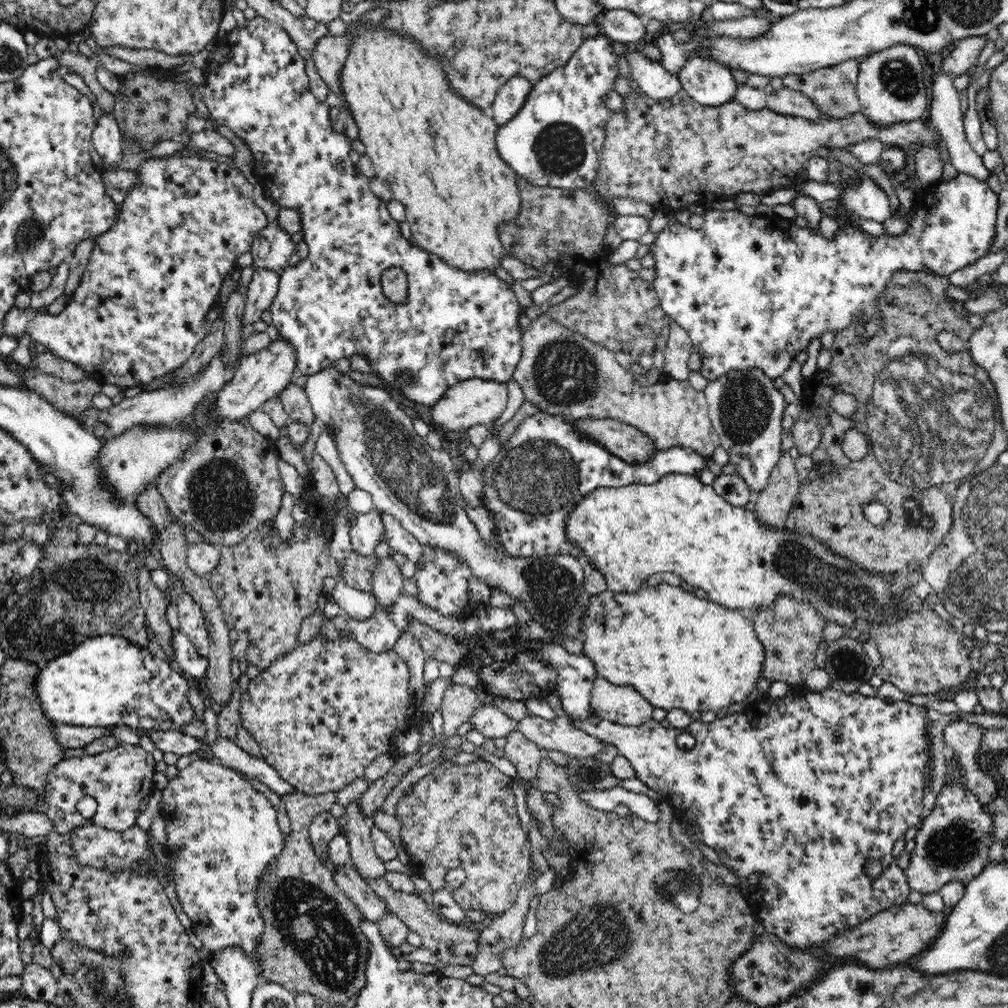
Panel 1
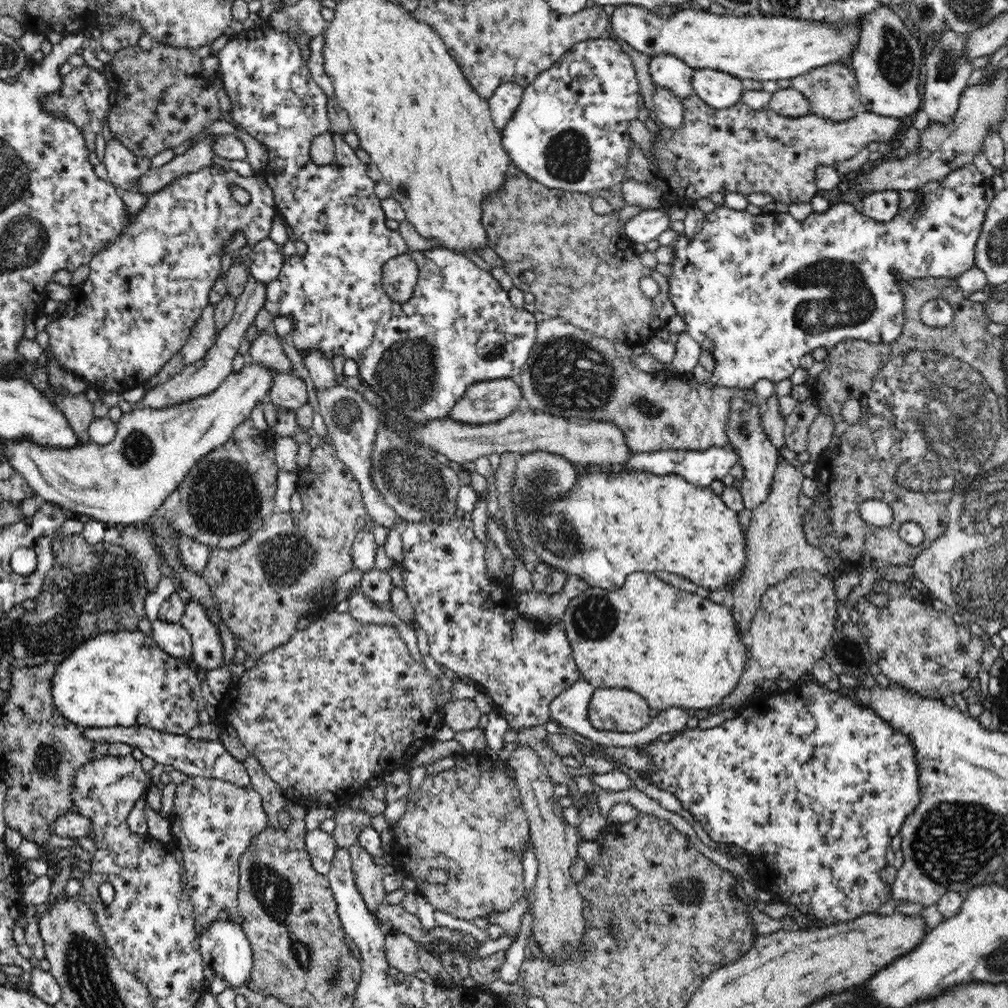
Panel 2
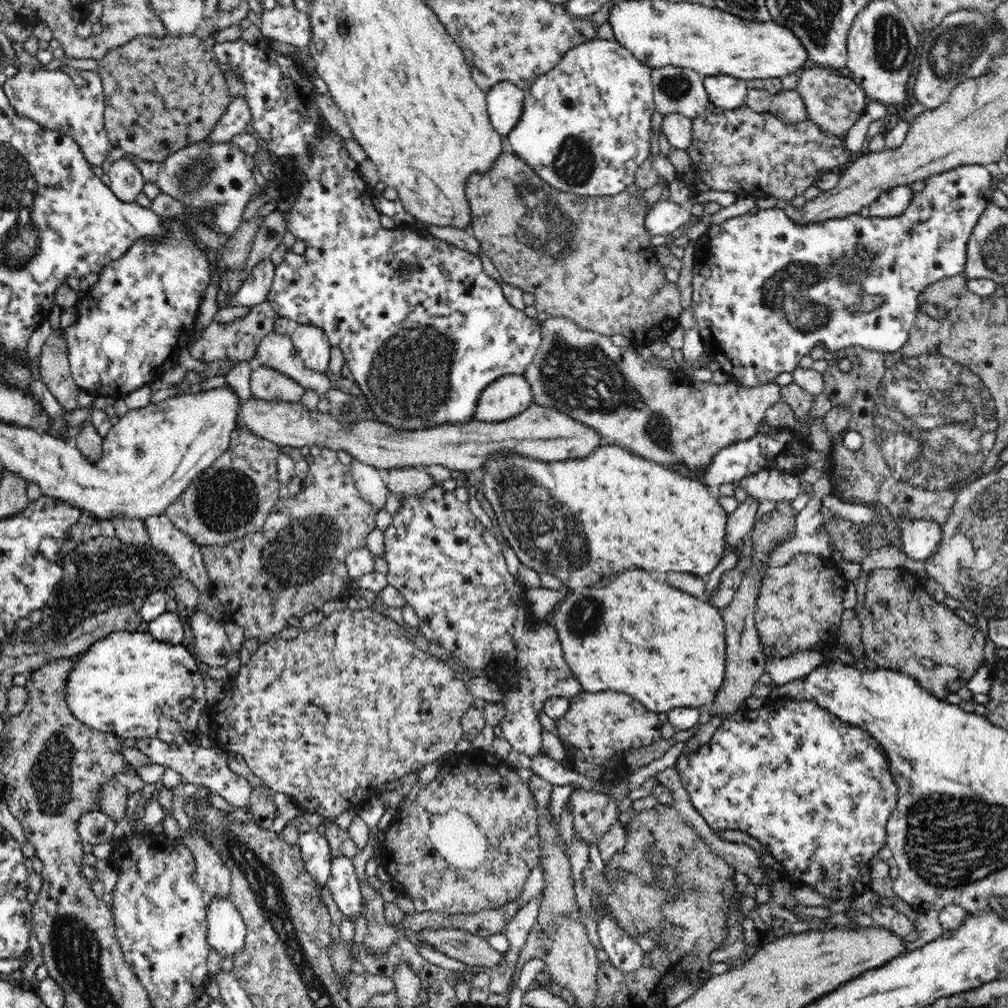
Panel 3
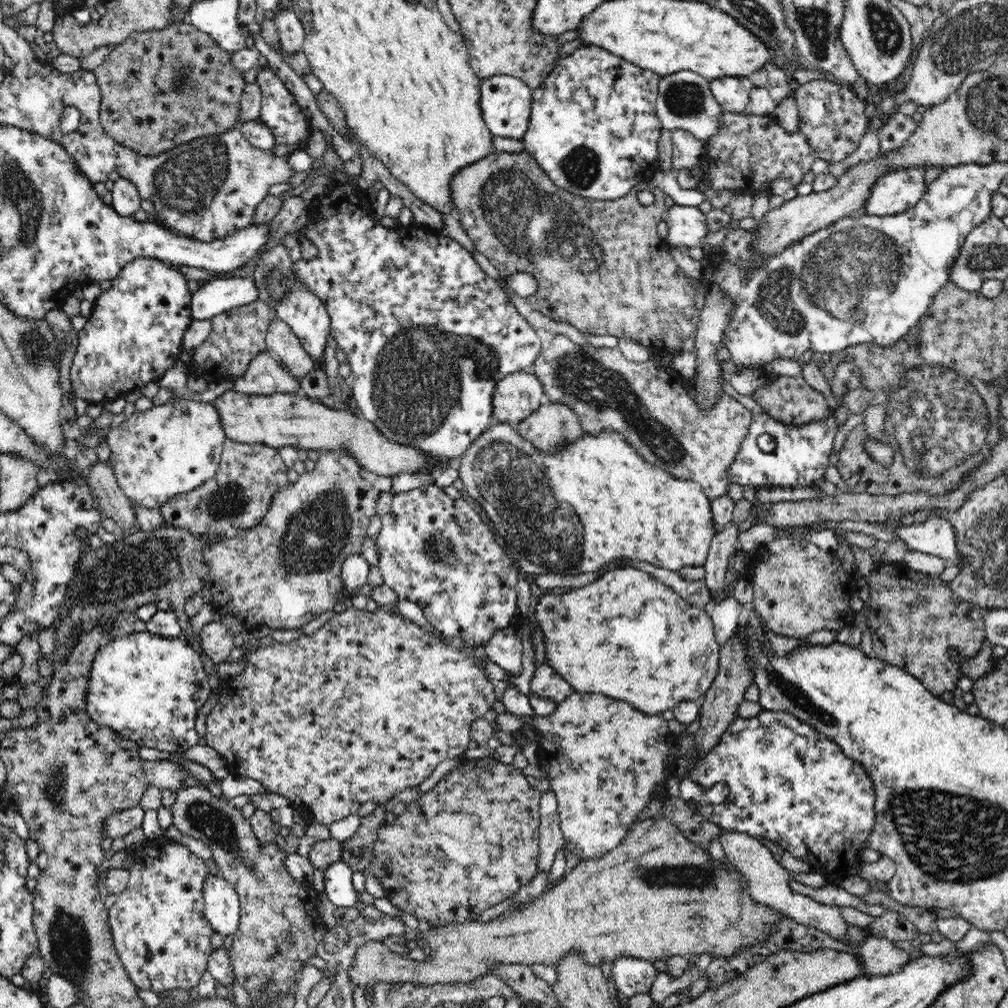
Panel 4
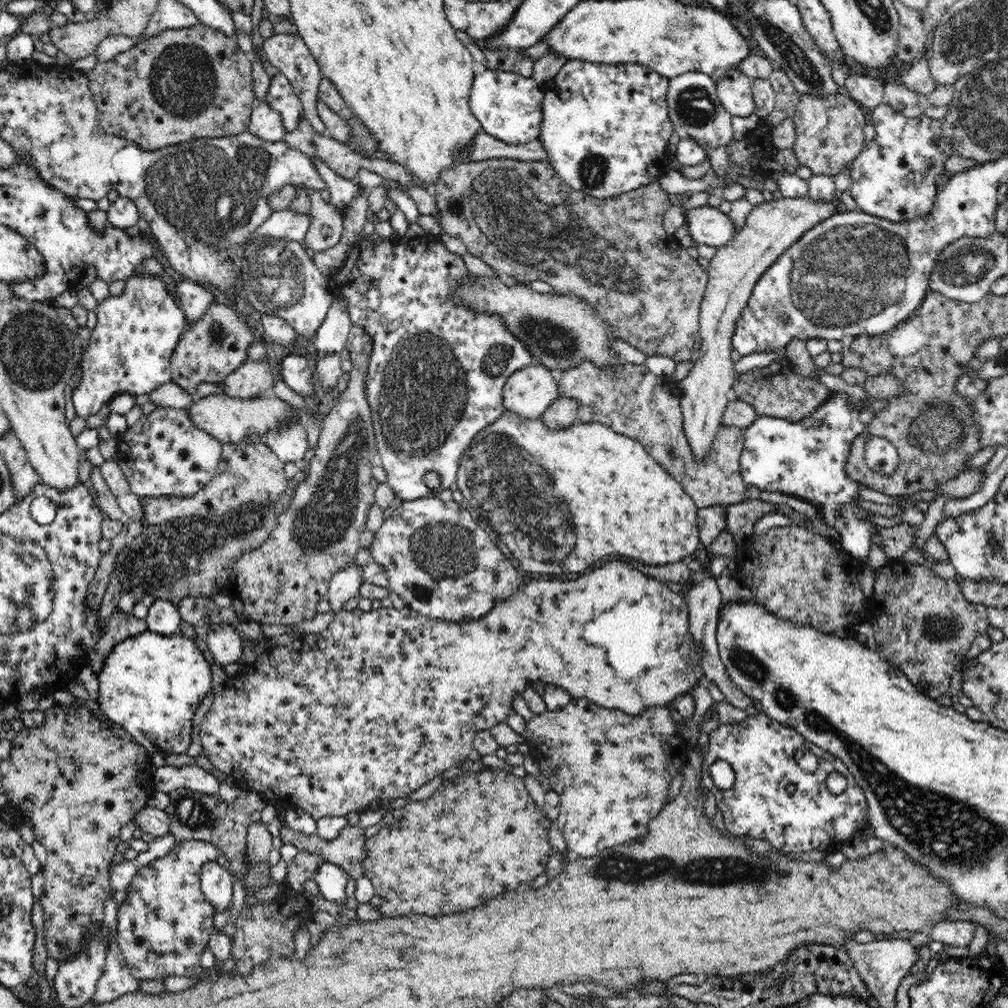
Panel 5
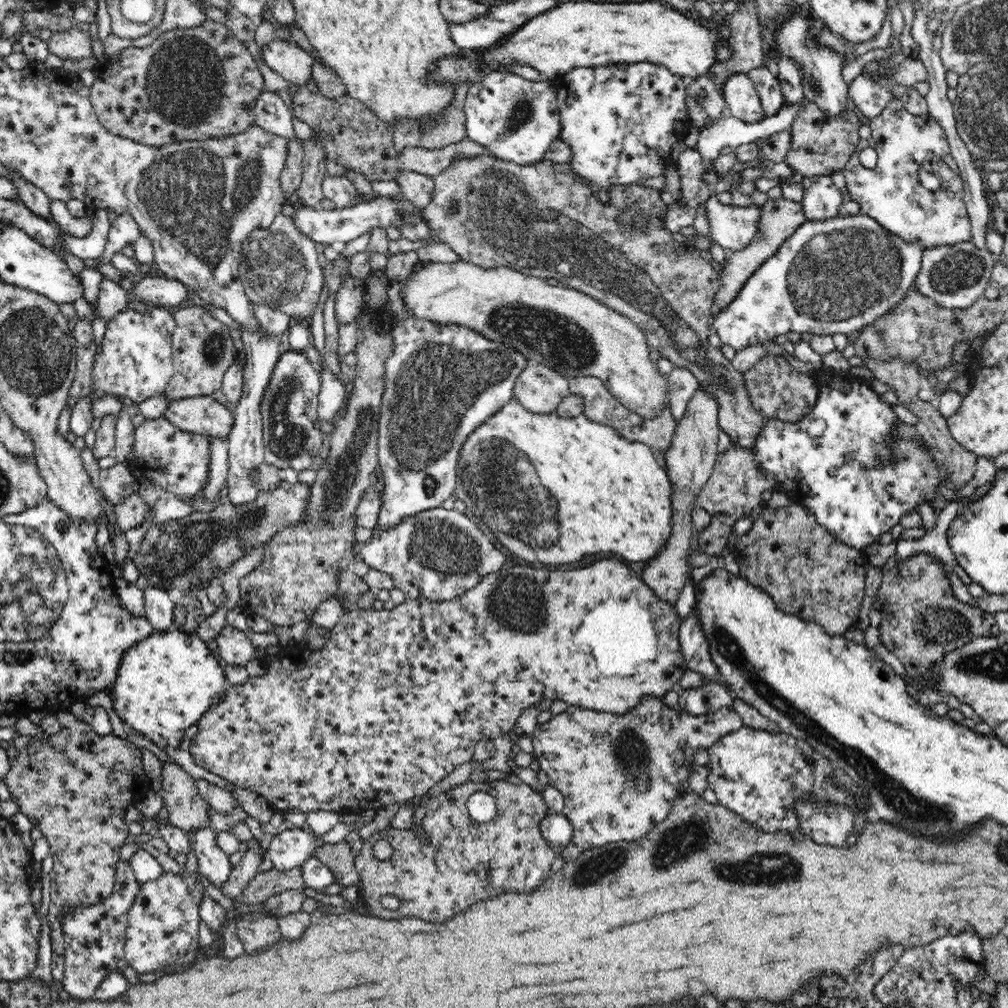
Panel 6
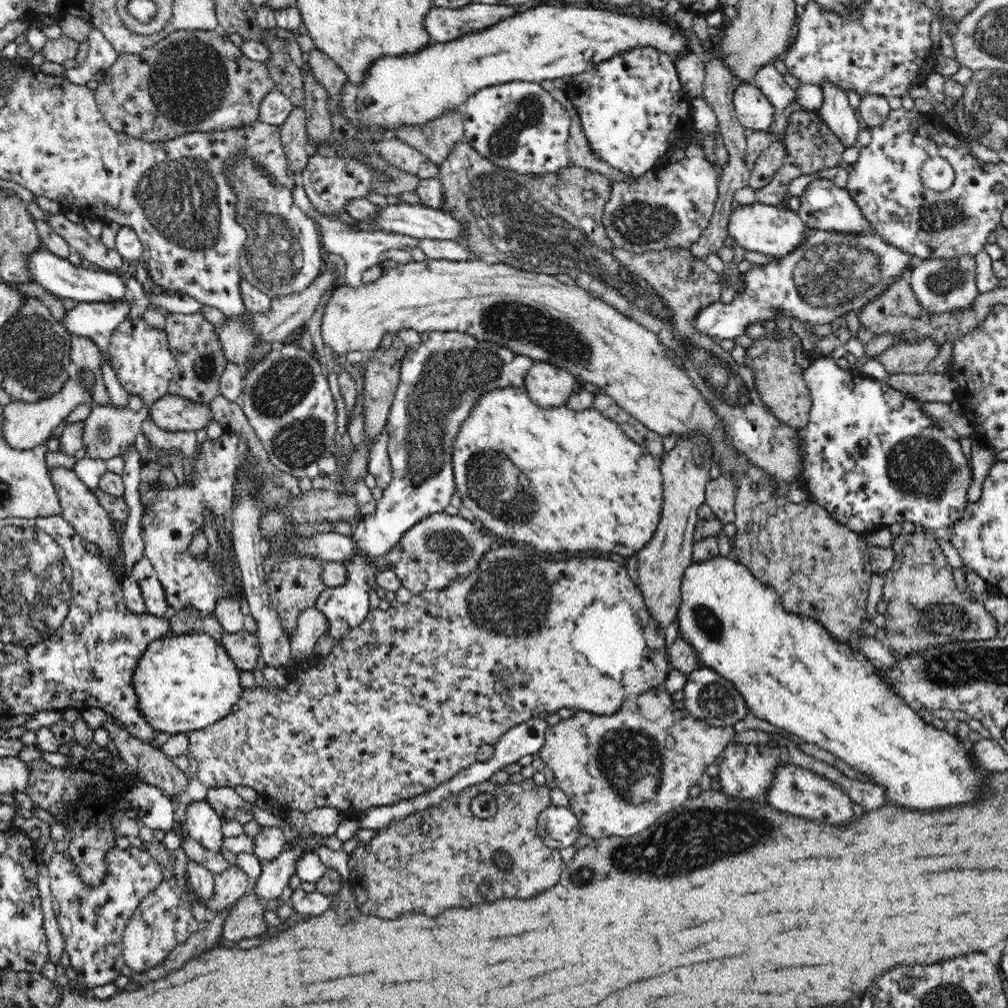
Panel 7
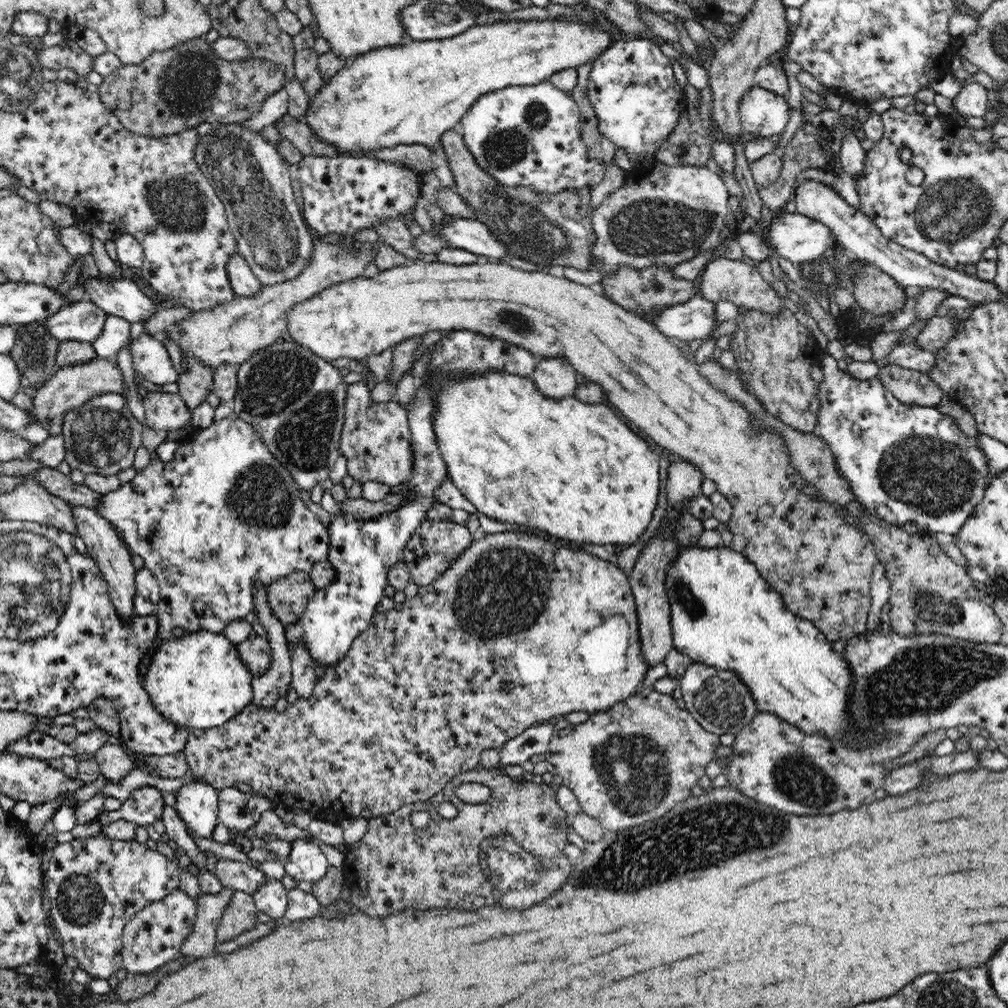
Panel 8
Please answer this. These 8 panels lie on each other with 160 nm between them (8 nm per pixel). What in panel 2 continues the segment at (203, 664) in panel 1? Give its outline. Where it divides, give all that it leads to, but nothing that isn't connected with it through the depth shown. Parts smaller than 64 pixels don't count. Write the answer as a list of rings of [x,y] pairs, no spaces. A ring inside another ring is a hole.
[[[157,619],[152,623],[153,639],[158,646],[173,657],[192,660],[192,643],[190,634],[179,623],[164,622]]]

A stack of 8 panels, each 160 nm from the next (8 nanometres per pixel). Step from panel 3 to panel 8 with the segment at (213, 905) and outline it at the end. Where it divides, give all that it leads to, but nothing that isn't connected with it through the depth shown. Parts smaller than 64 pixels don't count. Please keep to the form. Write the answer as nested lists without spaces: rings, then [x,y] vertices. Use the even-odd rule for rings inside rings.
[[[195,778],[175,792],[175,809],[198,836],[210,838],[219,822],[218,793],[206,781]]]

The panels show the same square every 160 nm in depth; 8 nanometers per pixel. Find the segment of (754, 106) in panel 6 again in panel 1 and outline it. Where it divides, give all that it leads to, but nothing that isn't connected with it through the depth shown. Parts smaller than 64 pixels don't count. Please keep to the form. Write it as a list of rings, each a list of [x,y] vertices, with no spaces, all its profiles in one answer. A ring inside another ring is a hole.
[[[702,57],[689,59],[678,78],[682,90],[704,106],[722,106],[732,101],[739,87],[728,68]]]

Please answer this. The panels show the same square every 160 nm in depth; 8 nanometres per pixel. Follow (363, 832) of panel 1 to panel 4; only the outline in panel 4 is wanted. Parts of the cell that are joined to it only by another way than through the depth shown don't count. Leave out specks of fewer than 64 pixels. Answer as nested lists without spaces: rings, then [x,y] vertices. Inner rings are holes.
[[[660,816],[649,817],[636,823],[615,849],[609,850],[602,858],[580,860],[569,874],[564,875],[523,907],[505,912],[487,922],[452,921],[447,925],[431,926],[422,934],[430,946],[430,954],[422,962],[393,953],[387,943],[382,941],[367,942],[357,950],[354,964],[350,967],[350,976],[352,984],[360,984],[362,988],[366,984],[376,984],[378,980],[384,980],[392,986],[402,982],[412,982],[420,986],[446,982],[474,982],[480,976],[490,974],[490,968],[496,962],[526,966],[558,966],[562,958],[572,950],[580,952],[584,962],[592,966],[600,966],[602,960],[612,964],[620,956],[632,956],[650,962],[664,960],[668,956],[688,954],[710,954],[712,958],[730,958],[742,948],[748,948],[746,944],[766,940],[772,928],[782,918],[786,916],[750,898],[746,879],[730,863],[714,860],[709,852],[706,853],[696,843],[680,834],[676,825],[670,821]]]

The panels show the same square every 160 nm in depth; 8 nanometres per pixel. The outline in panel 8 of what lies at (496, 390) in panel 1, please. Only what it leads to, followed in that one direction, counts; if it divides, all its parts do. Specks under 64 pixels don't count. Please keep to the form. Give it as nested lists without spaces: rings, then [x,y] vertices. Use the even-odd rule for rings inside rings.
[[[564,357],[538,358],[536,368],[529,378],[540,393],[552,399],[574,397],[582,381],[573,364]]]

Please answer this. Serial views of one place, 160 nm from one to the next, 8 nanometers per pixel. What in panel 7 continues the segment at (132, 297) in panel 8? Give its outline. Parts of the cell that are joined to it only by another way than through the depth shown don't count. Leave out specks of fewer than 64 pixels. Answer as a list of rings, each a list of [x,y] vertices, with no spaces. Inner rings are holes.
[[[46,248],[34,250],[28,254],[26,267],[32,275],[33,282],[40,284],[54,296],[64,299],[74,299],[77,303],[84,302],[116,302],[126,298],[127,286],[122,280],[122,273],[93,271],[72,265],[68,259],[58,257]]]

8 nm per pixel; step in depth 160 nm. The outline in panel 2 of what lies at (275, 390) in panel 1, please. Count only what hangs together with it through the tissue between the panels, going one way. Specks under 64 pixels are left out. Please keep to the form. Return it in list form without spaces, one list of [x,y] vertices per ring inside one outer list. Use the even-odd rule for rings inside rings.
[[[254,362],[246,363],[237,372],[230,373],[222,384],[210,394],[199,396],[193,401],[181,402],[176,406],[161,409],[135,406],[130,412],[122,413],[116,423],[116,434],[105,445],[90,442],[88,445],[60,449],[48,447],[34,441],[15,441],[2,439],[3,455],[9,460],[14,470],[17,470],[24,481],[33,488],[36,496],[44,501],[54,503],[63,508],[72,517],[85,515],[93,521],[101,521],[107,525],[118,527],[137,524],[143,526],[172,495],[192,466],[208,452],[232,436],[236,426],[240,426],[254,410],[259,402],[268,400],[268,391],[272,386],[274,370],[260,366]]]

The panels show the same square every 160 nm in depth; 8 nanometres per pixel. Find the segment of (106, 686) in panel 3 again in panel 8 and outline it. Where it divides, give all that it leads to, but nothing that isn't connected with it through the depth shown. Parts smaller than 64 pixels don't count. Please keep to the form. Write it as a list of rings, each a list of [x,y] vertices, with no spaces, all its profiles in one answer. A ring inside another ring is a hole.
[[[199,631],[175,635],[170,641],[162,642],[152,654],[148,672],[142,676],[141,682],[156,711],[174,725],[187,726],[192,730],[223,725],[248,706],[253,700],[252,678],[253,674],[240,660],[235,643],[224,637],[222,633]]]

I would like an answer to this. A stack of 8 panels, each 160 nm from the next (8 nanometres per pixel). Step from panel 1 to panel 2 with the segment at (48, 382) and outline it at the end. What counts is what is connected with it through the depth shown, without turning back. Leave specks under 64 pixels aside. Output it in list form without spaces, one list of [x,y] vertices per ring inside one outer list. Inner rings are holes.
[[[48,385],[48,390],[49,394],[55,397],[55,405],[64,413],[70,426],[75,430],[79,442],[88,445],[91,442],[88,428],[95,419],[93,403],[86,397],[85,392],[63,394],[63,392],[55,392],[55,388],[51,385]]]

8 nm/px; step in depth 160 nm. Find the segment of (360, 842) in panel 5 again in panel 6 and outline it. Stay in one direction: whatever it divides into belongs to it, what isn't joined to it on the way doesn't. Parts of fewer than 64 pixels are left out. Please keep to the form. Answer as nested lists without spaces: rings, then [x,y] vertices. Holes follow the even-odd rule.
[[[344,840],[335,844],[326,843],[316,848],[314,856],[320,859],[335,876],[335,883],[343,887],[358,884],[359,874],[355,869],[354,854]]]

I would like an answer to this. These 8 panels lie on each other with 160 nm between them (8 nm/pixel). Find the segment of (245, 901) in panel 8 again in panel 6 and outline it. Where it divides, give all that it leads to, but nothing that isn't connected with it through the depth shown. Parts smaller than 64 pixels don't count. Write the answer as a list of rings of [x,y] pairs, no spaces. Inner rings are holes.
[[[250,914],[244,917],[240,921],[237,934],[243,944],[244,952],[248,954],[282,939],[276,917],[269,914]]]

